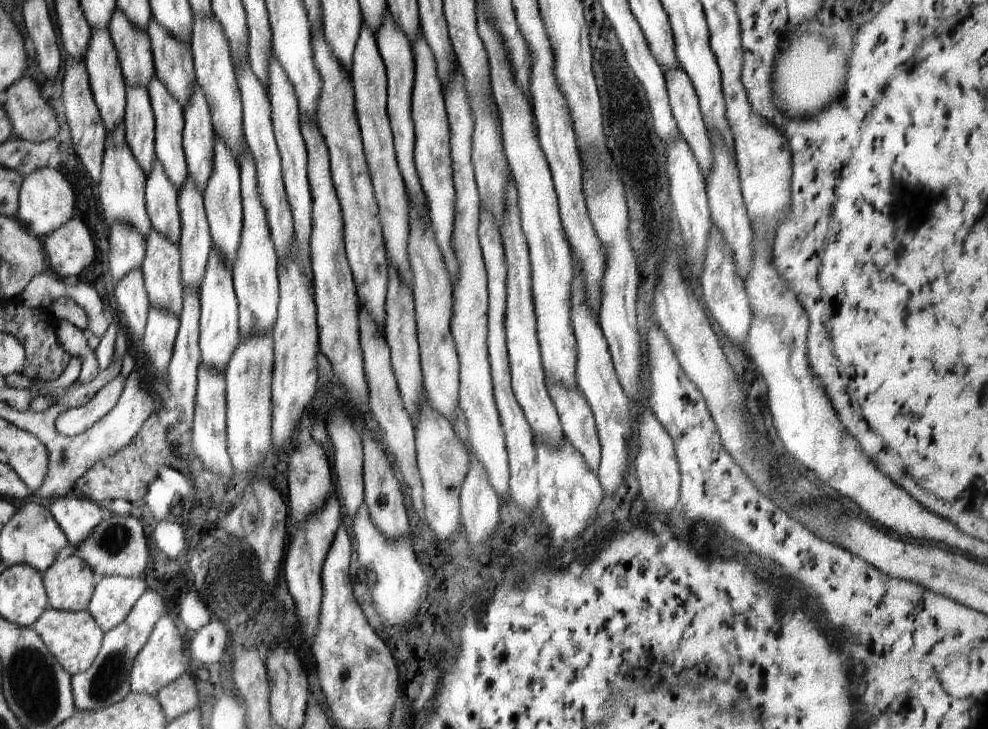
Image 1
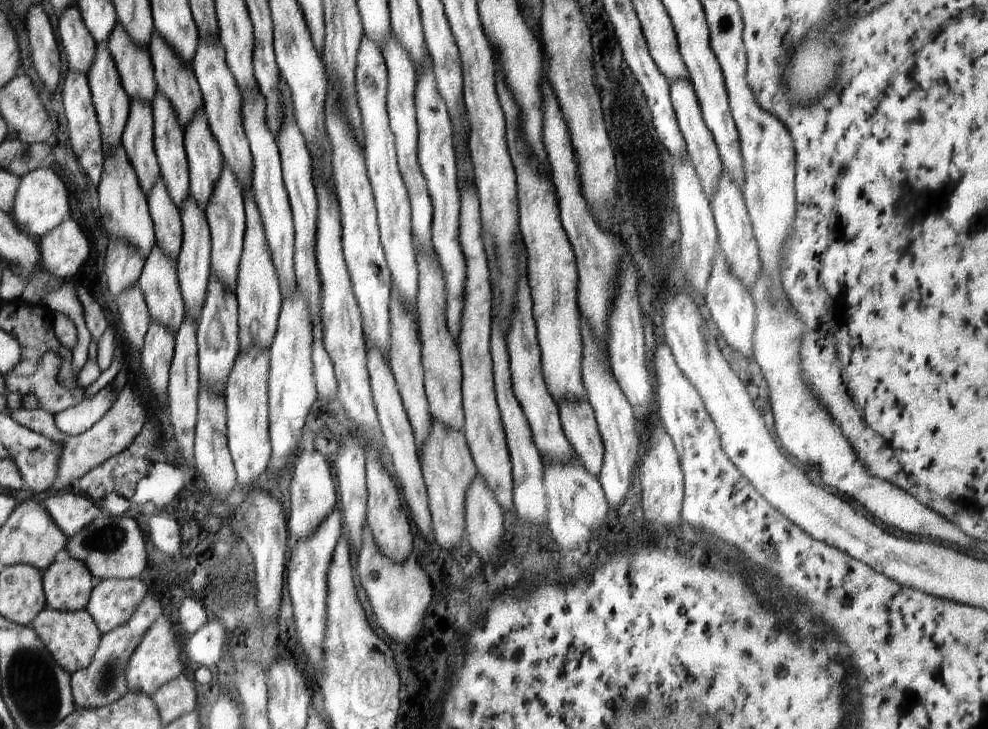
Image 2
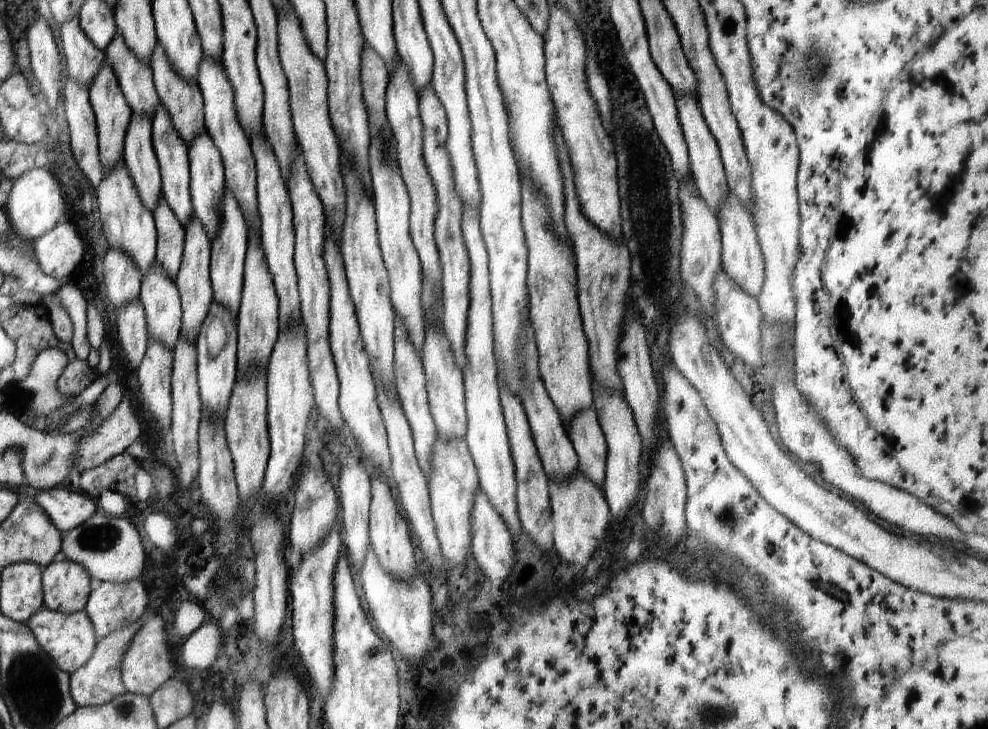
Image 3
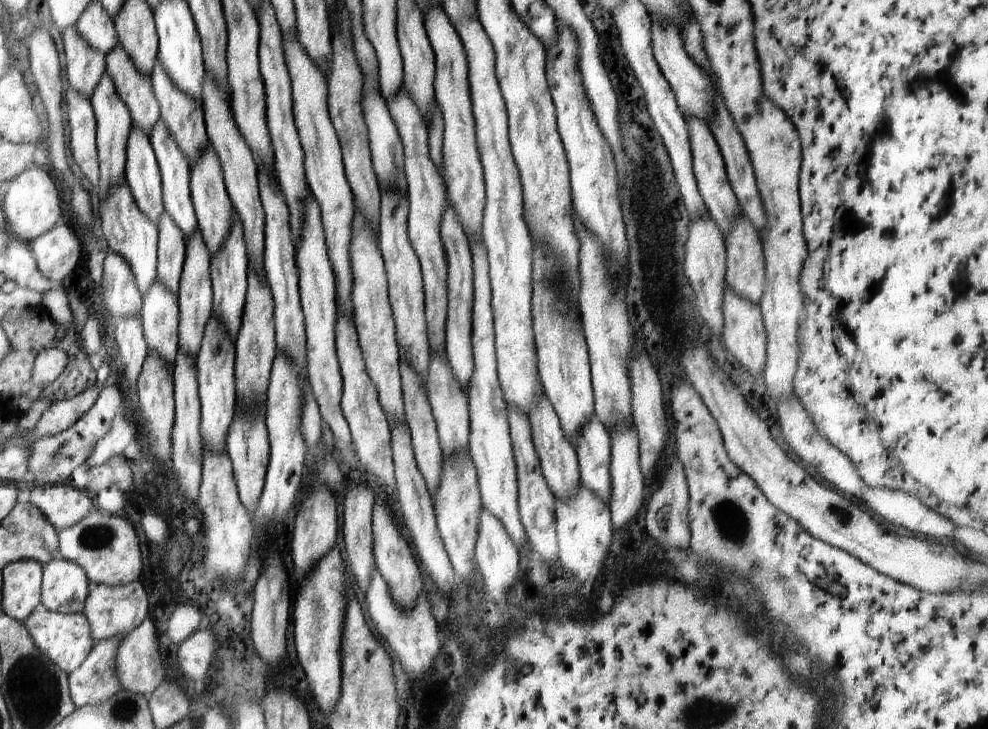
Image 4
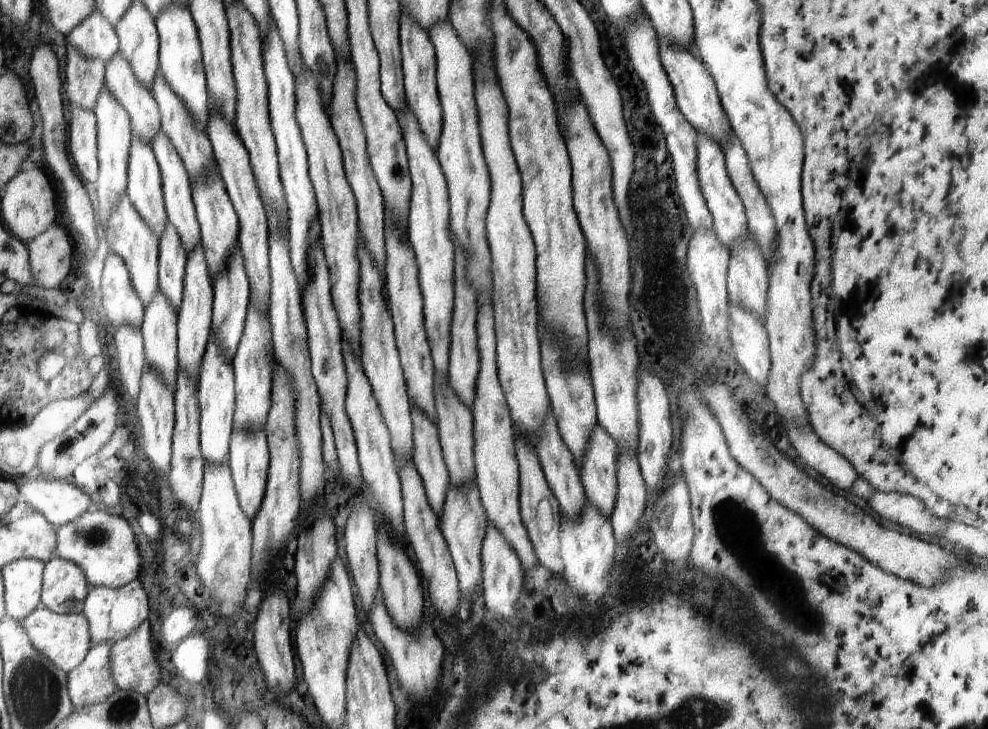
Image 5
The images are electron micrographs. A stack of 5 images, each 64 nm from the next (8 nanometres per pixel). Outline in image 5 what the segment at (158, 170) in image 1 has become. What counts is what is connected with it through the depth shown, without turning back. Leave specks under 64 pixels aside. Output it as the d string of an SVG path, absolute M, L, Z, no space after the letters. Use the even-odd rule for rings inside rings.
M166 222L166 230L159 239L158 252L158 284L168 302L174 308L180 308L184 290L184 276L187 253L182 248L180 236L170 222Z

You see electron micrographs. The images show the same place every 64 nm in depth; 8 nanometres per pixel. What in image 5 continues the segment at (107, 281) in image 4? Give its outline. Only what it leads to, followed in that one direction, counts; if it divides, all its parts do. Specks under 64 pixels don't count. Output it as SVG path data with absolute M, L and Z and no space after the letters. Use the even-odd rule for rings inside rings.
M109 253L105 258L101 277L102 308L110 326L142 326L144 306L136 296L130 274L122 258Z

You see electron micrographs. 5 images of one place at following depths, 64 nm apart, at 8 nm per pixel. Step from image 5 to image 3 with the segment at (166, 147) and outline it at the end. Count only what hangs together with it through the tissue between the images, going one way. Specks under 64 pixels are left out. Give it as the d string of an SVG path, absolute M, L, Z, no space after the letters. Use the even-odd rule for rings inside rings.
M159 106L152 120L152 139L153 148L159 161L161 171L161 194L164 200L168 202L170 210L173 210L178 218L178 222L185 228L188 222L192 220L193 208L190 195L190 170L189 170L189 148L176 133L176 130L171 126L170 118L167 116L165 109Z

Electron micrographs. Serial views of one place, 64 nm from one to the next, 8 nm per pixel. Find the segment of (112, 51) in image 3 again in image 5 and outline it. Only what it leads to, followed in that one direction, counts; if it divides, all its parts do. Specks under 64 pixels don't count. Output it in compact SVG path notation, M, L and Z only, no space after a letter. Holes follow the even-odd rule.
M120 50L114 54L112 60L105 63L105 82L106 86L110 88L110 94L118 100L129 114L133 130L132 140L140 140L146 146L151 146L154 138L157 138L157 134L161 130L161 116L157 100L151 90L146 90L146 86L142 86L142 82L138 82L130 64L126 62L126 58L122 58Z

